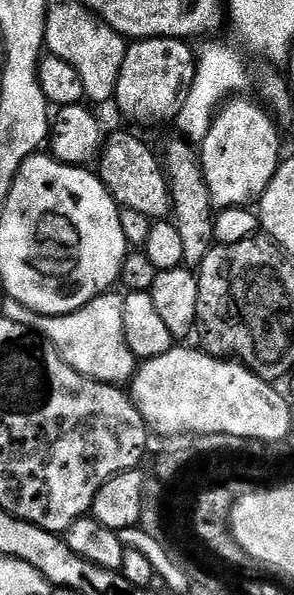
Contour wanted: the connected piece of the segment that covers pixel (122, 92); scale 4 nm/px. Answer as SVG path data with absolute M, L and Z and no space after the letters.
M157 38L147 41L135 41L128 46L125 53L125 65L121 67L121 77L117 81L114 106L119 106L119 111L131 123L159 123L174 116L178 112L181 101L189 93L195 80L196 52L191 51L192 44L181 39Z

